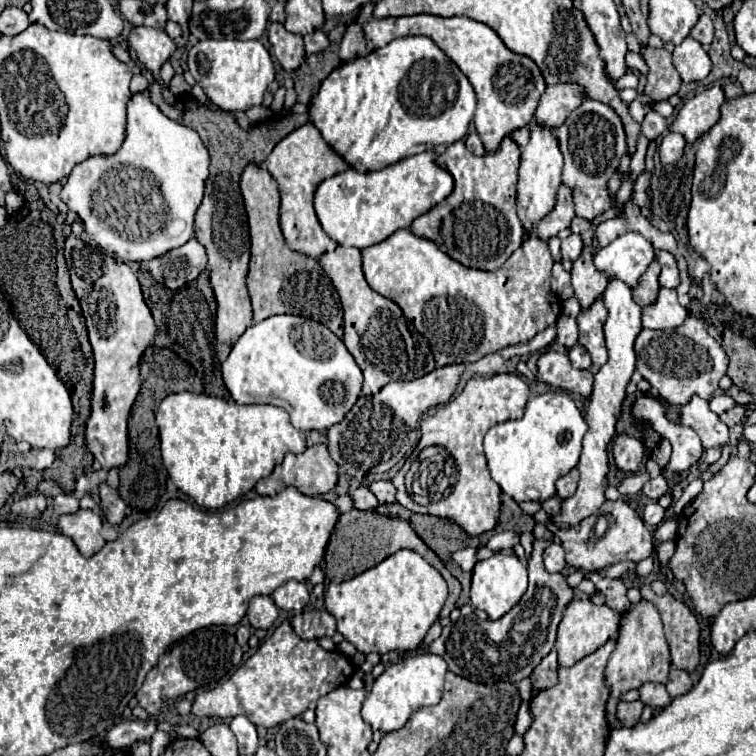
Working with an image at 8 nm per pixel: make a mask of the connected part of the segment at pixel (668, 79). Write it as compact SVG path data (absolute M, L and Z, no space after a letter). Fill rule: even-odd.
M647 46L643 58L649 68L645 92L655 100L667 100L669 96L679 92L681 78L671 64L671 54L665 48L652 48Z

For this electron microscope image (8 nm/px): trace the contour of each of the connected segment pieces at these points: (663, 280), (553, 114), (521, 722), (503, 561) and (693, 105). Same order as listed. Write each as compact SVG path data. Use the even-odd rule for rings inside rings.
M667 250L657 252L657 262L661 264L661 274L659 274L659 284L665 288L677 288L679 286L679 270L675 264L673 254Z
M563 82L563 84L553 84L547 86L543 92L537 112L535 112L535 122L541 122L545 126L557 128L565 122L565 118L581 106L585 100L585 88L573 82Z
M527 702L521 704L519 712L517 712L517 720L515 720L514 731L516 734L523 735L531 724L531 714L529 714L529 708L527 708Z
M501 552L501 554L495 554L493 558L477 562L473 568L471 604L475 608L487 612L491 620L497 620L503 614L507 614L521 600L525 590L527 590L527 568L517 556L513 556L509 552Z
M721 86L699 92L681 106L677 118L671 124L671 132L683 134L687 144L693 144L699 136L703 136L711 126L719 122L719 108L723 102L725 94Z

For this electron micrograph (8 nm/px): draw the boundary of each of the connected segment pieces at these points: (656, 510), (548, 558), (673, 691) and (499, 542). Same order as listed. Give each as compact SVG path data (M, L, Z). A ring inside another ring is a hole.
M651 502L645 506L643 510L643 520L649 524L649 526L659 526L667 516L667 510L661 508L659 502Z
M551 544L545 554L543 554L543 560L545 560L545 568L547 572L563 572L565 570L565 550L561 548L561 544Z
M671 668L671 674L669 674L669 682L667 682L667 692L673 698L681 696L681 694L687 694L689 690L693 688L693 682L689 678L689 674L685 670L677 670L677 668Z
M507 530L507 532L497 532L497 534L493 534L493 536L489 538L489 542L487 542L487 548L489 548L489 550L495 550L495 552L497 552L497 550L511 550L517 542L519 542L519 534Z

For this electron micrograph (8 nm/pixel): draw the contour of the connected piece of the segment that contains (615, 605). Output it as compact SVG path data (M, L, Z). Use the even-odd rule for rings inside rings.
M598 572L587 573L585 578L593 581L594 585L605 594L607 606L617 614L625 614L631 608L631 602L627 600L627 588L623 586L621 580L601 578Z

